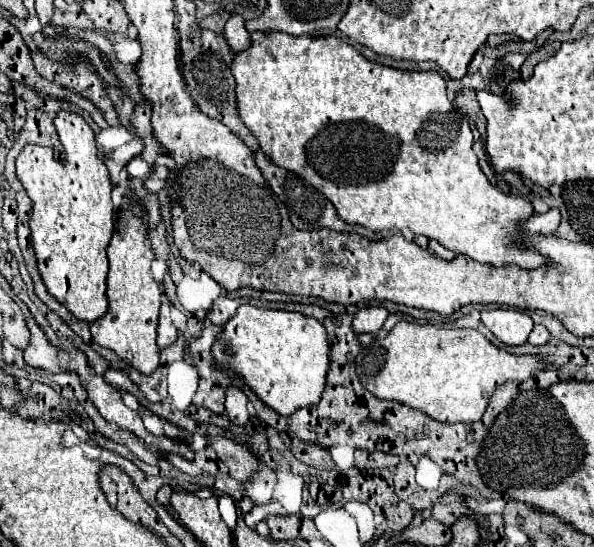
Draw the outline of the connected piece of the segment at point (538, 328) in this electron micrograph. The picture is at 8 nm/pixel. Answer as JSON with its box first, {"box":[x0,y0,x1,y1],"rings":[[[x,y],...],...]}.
{"box":[529,325,551,345],"rings":[[[535,325],[531,335],[529,335],[529,343],[533,343],[533,345],[545,345],[549,341],[549,337],[551,335],[549,335],[549,331],[543,325]]]}

